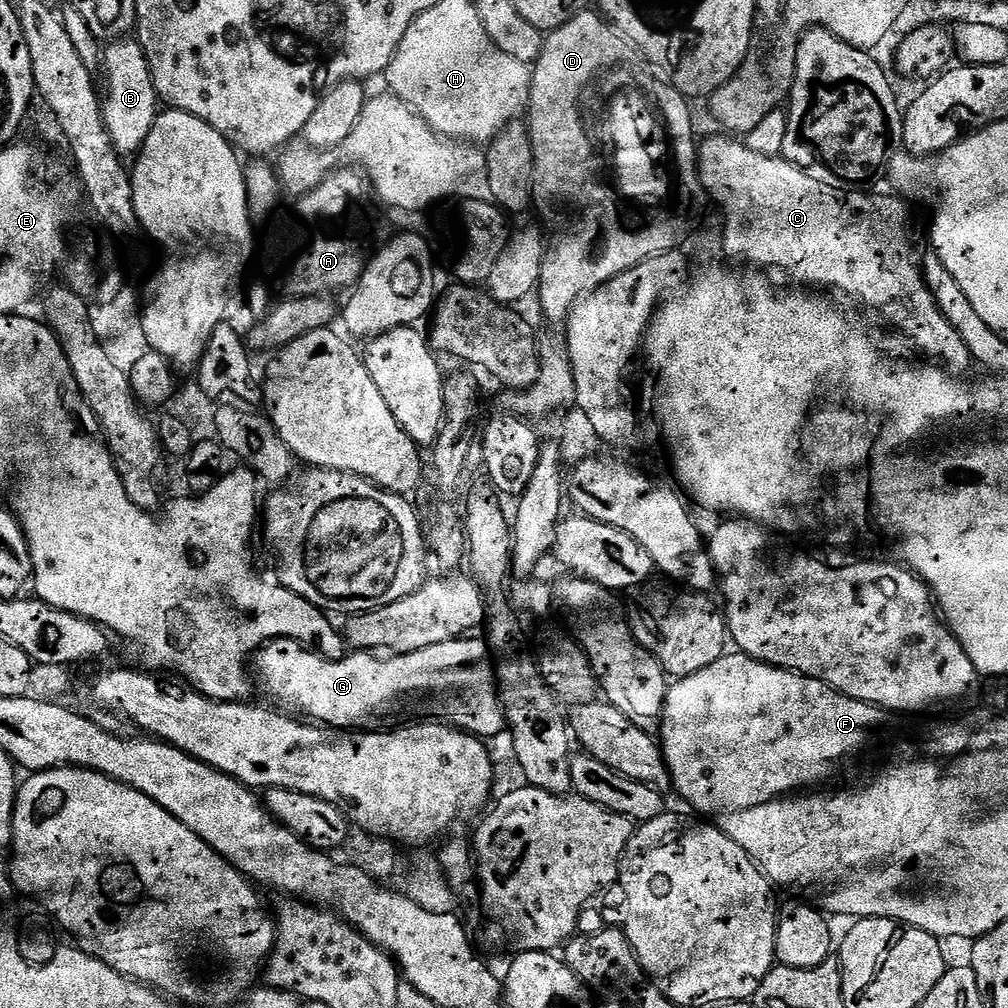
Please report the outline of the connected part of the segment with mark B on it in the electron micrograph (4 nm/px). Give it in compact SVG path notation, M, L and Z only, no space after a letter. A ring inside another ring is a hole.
M132 38L111 41L102 52L103 72L102 111L112 146L121 154L139 153L158 115L158 97L154 90L150 66L140 43Z

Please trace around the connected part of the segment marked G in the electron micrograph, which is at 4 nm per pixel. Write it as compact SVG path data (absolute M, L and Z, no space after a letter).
M457 638L426 646L422 650L399 654L377 654L363 650L345 655L343 660L327 660L318 652L296 640L269 640L255 653L250 672L255 683L268 696L293 708L293 713L332 730L376 730L387 720L396 720L407 712L429 712L429 717L469 732L471 736L489 738L506 728L504 707L496 690L496 673L483 639Z

